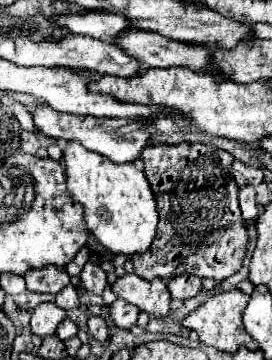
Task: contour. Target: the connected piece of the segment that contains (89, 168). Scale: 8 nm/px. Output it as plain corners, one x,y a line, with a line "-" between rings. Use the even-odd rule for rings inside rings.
70,141
64,151
68,191
74,201
84,207
84,219
88,231
114,255
144,253
154,237
158,211
150,183
134,163
114,163
108,157
100,157
84,149
78,141

